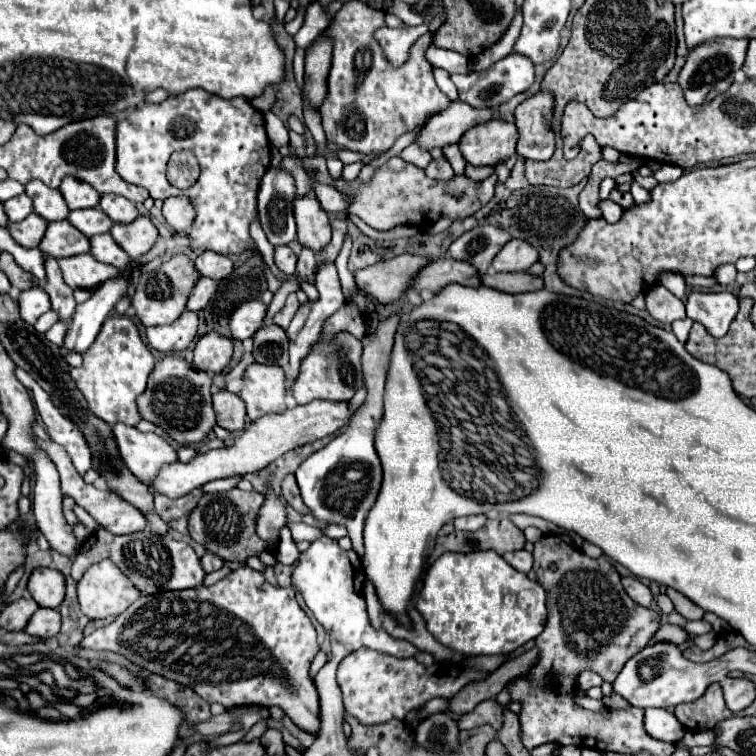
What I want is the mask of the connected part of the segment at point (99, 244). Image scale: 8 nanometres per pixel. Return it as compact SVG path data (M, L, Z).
M101 234L91 238L91 254L105 264L111 264L115 268L125 268L129 264L129 256L125 250L113 240L111 234Z

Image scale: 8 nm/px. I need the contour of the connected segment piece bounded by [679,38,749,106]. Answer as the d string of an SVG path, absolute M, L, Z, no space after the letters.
M719 38L717 42L703 42L701 46L697 46L697 50L689 50L689 56L687 56L687 62L679 74L679 84L681 88L685 90L685 98L691 106L695 104L701 104L705 102L705 96L715 88L715 84L719 80L725 80L725 82L733 82L733 76L735 72L743 66L745 62L745 52L747 52L747 44L749 40L747 38Z

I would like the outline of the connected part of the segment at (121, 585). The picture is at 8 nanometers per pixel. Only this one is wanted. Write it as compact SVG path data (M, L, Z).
M111 560L89 566L77 584L79 606L89 620L119 616L139 596L139 590L131 586L129 578Z

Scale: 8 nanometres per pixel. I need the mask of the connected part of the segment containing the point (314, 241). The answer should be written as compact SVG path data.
M297 196L293 200L293 216L297 222L297 236L303 246L319 252L329 244L329 214L321 208L315 196Z

